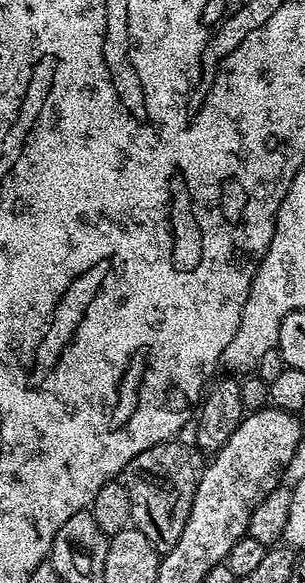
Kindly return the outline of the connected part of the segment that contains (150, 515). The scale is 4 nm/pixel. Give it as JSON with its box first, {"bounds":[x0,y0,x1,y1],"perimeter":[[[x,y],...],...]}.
{"bounds":[123,440,199,552],"perimeter":[[[176,440],[161,442],[157,446],[147,448],[147,452],[139,452],[123,471],[123,481],[131,496],[132,525],[158,552],[175,548],[179,536],[183,536],[183,524],[187,524],[187,516],[191,512],[193,497],[197,491],[199,477],[198,467],[193,467],[190,451]]]}

